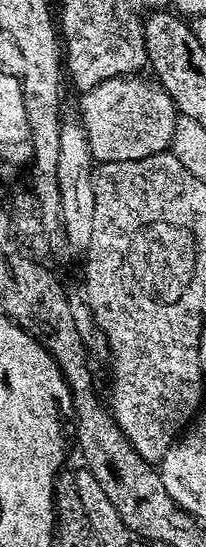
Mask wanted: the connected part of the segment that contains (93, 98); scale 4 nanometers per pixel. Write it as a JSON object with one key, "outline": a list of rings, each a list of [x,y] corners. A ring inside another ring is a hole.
{"outline":[[[138,74],[113,76],[108,82],[102,82],[100,86],[81,93],[80,99],[82,99],[82,102],[78,110],[79,114],[82,115],[80,123],[90,147],[91,157],[98,164],[148,158],[152,154],[167,151],[173,145],[174,131],[178,128],[180,113],[161,84],[157,82],[149,84],[148,81],[141,80],[142,78]]]}

